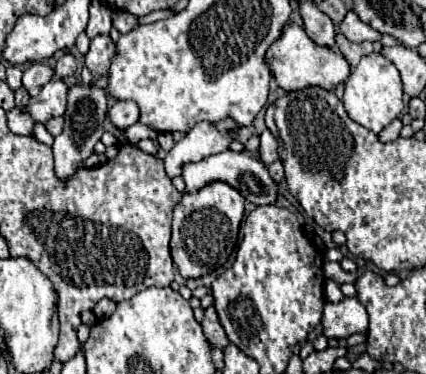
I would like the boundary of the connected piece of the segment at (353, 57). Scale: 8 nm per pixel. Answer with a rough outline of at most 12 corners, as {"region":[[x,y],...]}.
{"region":[[342,33],[336,45],[350,67],[372,53],[372,43],[352,43]]}

